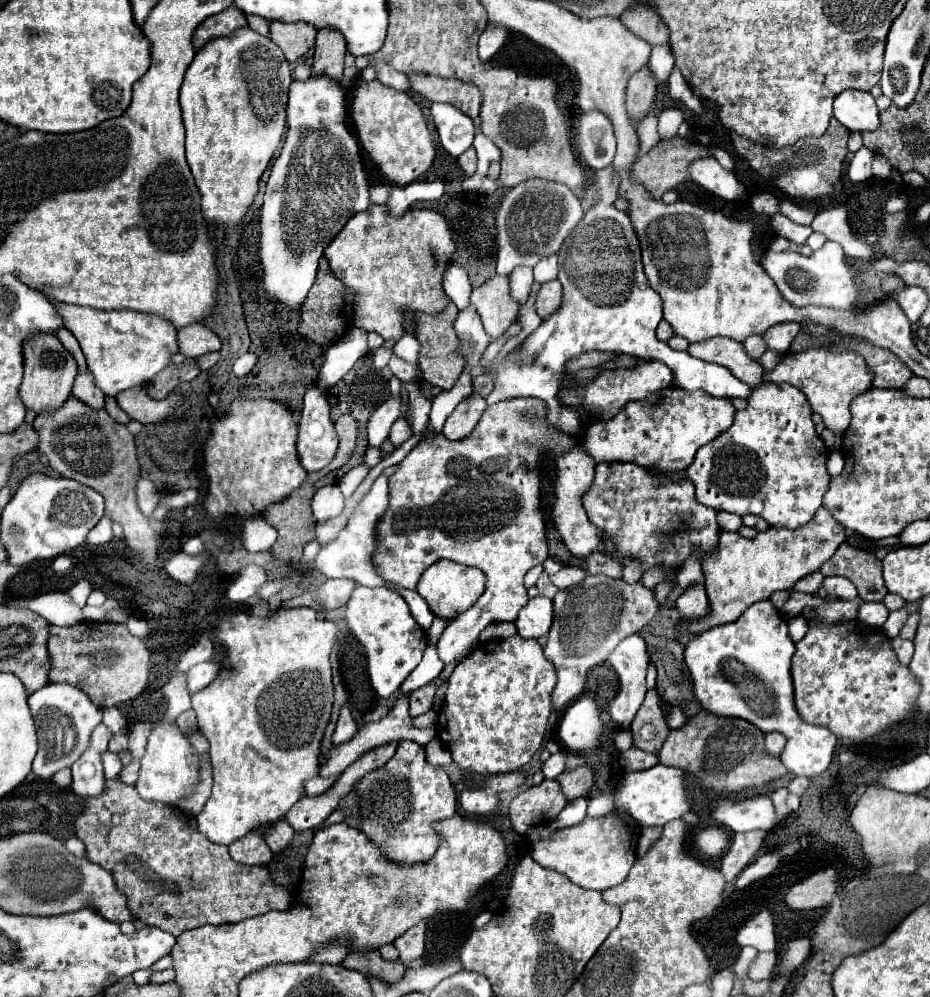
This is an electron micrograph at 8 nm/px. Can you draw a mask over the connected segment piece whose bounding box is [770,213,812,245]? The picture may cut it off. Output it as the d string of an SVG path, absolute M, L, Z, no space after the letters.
M780 213L772 215L772 217L770 217L770 223L772 223L772 229L774 229L778 235L786 237L788 241L794 241L796 245L804 245L806 239L808 239L808 235L812 233L812 227L808 227L808 225L798 225L798 223L790 221L788 217L784 217L784 215L780 215Z

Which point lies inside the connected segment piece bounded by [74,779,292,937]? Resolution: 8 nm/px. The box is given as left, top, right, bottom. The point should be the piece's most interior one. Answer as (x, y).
(173, 877)

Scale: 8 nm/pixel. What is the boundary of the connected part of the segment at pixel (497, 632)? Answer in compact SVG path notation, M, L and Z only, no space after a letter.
M492 623L480 633L480 641L492 641L492 639L506 639L516 633L514 623Z

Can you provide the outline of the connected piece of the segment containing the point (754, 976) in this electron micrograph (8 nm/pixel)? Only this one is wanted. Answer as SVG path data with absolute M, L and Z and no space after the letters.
M760 952L758 957L754 959L754 963L750 965L750 971L748 971L748 977L752 981L762 981L762 979L768 979L771 977L772 971L774 971L774 965L777 963L777 952Z

